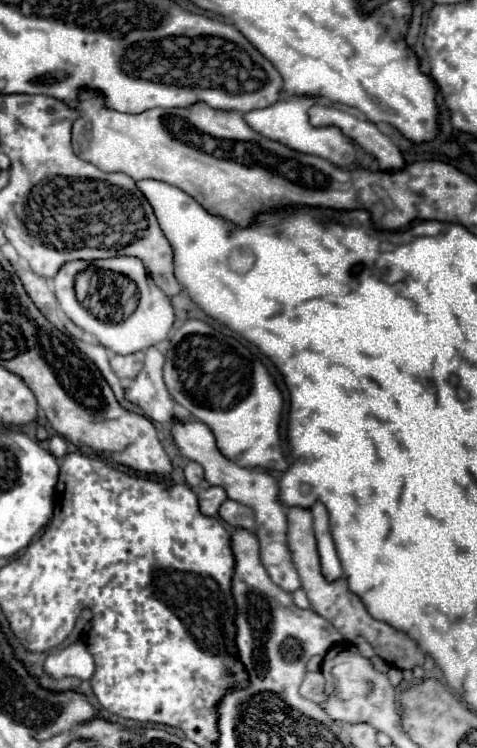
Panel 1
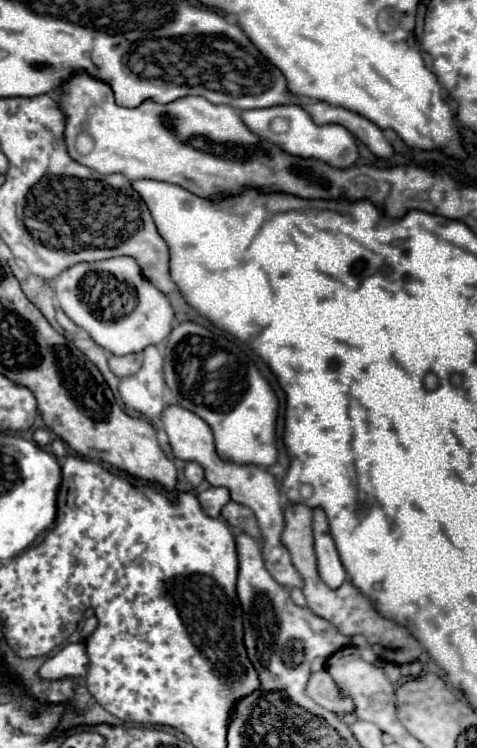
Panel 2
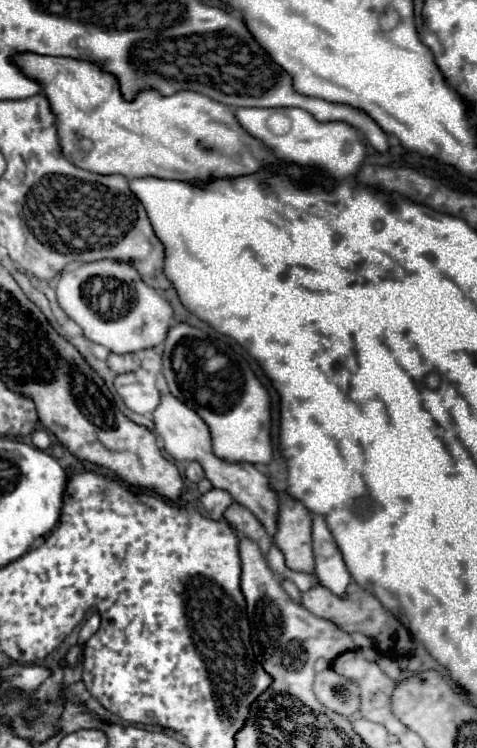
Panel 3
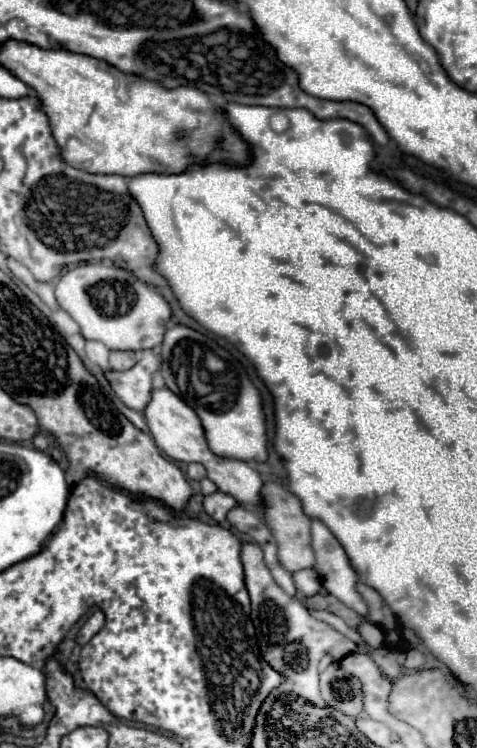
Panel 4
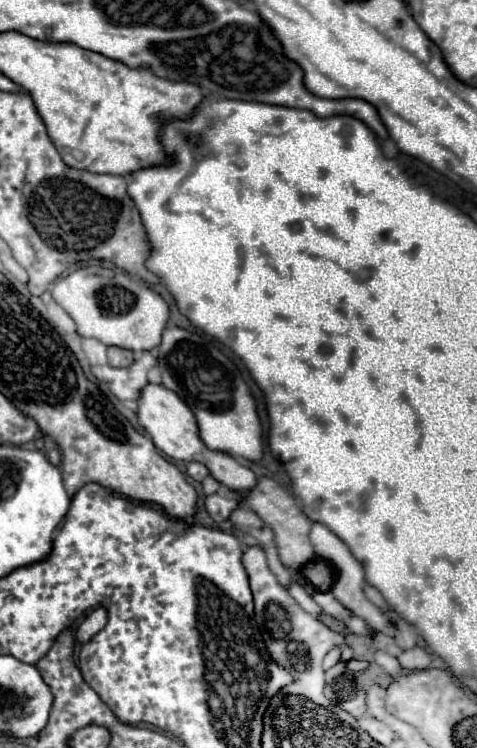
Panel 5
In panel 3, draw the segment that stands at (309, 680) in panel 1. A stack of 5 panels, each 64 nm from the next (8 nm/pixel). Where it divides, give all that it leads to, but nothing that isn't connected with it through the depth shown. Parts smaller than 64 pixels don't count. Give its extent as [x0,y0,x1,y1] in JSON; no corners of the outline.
[314,668,360,716]

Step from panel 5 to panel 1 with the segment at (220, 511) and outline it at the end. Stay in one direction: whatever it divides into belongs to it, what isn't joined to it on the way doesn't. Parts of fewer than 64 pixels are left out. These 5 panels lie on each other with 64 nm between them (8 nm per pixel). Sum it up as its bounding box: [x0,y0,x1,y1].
[198,486,226,516]

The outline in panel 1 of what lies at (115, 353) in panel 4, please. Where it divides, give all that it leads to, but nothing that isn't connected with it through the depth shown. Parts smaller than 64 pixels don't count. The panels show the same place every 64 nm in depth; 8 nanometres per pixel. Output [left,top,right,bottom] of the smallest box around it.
[110,352,144,380]

